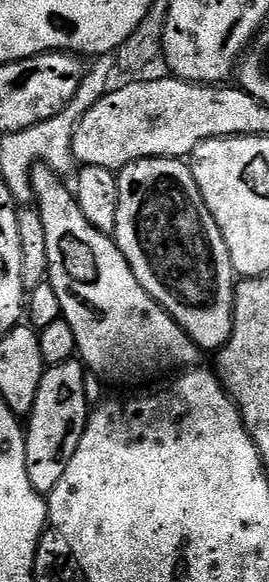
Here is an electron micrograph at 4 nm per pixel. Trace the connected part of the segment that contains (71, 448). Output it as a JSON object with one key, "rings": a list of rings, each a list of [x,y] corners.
{"rings":[[[75,358],[64,364],[50,365],[44,371],[32,410],[26,417],[29,482],[33,482],[40,494],[50,494],[57,482],[61,482],[61,474],[65,474],[65,466],[69,466],[69,458],[73,458],[81,442],[81,434],[89,415],[89,405],[85,400],[84,371],[84,365]]]}

